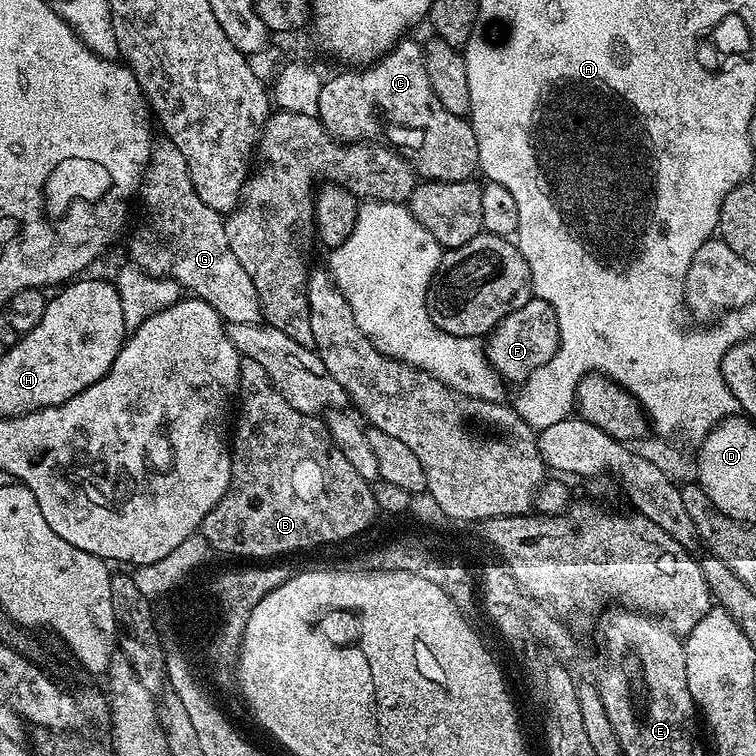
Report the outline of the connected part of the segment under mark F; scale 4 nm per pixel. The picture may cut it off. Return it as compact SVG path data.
M533 298L526 302L526 306L518 306L518 310L492 329L486 340L486 351L492 369L501 380L519 386L556 356L559 345L558 318L554 318L554 310L544 300Z

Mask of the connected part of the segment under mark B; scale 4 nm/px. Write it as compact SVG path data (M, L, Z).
M240 357L240 390L244 421L234 428L231 441L232 473L226 494L206 514L202 535L213 549L228 556L284 556L319 544L340 544L360 536L378 517L373 485L350 466L350 458L332 441L328 425L316 416L294 410L254 358Z

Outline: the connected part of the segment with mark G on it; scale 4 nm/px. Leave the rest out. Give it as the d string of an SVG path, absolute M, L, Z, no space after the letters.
M167 138L161 141L161 144L159 141L151 149L150 163L142 176L138 196L139 199L144 199L144 212L148 217L136 229L135 227L131 229L132 237L131 232L127 237L128 252L132 255L129 256L131 263L152 276L168 276L172 280L177 280L185 293L214 306L217 317L223 318L228 324L261 323L262 309L258 290L250 274L246 274L242 262L234 258L234 250L230 250L226 242L225 217L210 206L206 206L206 202L202 202L202 198L198 196L192 176L188 173L186 158L182 158L182 150L178 150L178 146L174 146Z

